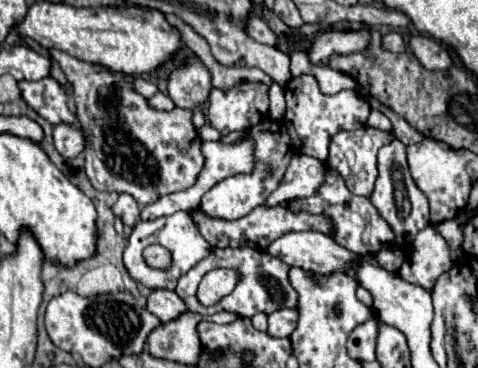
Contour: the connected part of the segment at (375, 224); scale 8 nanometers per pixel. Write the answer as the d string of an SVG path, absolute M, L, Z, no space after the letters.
M332 170L326 172L324 184L320 186L320 190L314 196L292 200L290 210L292 212L304 210L304 212L314 214L314 216L318 216L318 214L328 216L332 220L332 224L334 224L332 238L340 246L348 248L354 254L376 254L376 252L380 252L384 248L392 248L394 246L394 232L388 226L388 222L376 212L376 208L372 206L372 202L368 198L364 198L364 196L352 194L346 188L344 180L336 172L332 172Z

